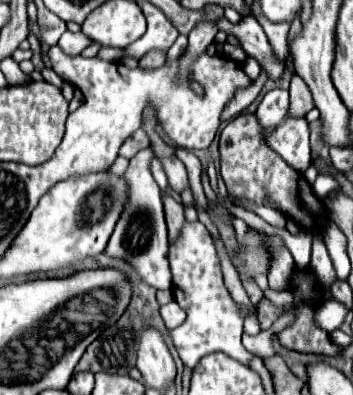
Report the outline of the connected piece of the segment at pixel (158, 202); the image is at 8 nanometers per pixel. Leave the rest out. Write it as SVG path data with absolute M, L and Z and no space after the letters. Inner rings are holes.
M142 149L138 155L130 159L130 167L124 173L124 181L128 185L128 201L124 211L114 227L114 233L106 245L106 255L114 259L122 259L134 267L134 271L156 289L172 287L172 273L168 271L168 229L164 219L162 191L154 181L148 163L154 157L152 149Z

